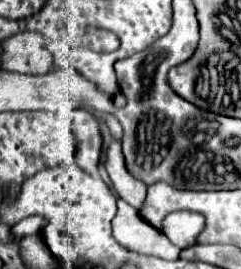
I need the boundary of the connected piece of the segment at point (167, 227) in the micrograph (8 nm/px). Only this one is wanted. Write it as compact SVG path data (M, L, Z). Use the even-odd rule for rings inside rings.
M189 211L169 213L161 223L163 233L179 249L187 249L189 245L197 243L197 237L199 233L203 233L203 227L205 227L205 217Z

